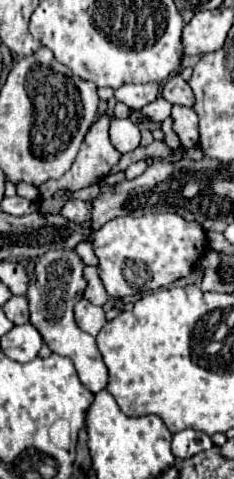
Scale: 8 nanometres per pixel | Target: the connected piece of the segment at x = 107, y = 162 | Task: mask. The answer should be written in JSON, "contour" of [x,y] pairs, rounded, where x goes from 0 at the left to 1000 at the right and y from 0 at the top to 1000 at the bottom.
{"contour":[[[423,240],[423,244],[397,253],[397,261],[380,265],[380,273],[372,273],[372,282],[363,282],[363,290],[355,290],[355,299],[346,299],[346,311],[338,311],[338,319],[329,319],[329,328],[321,328],[303,353],[295,353],[261,374],[192,378],[192,382],[167,390],[167,411],[175,411],[175,415],[218,415],[226,403],[252,399],[252,395],[278,395],[278,399],[338,399],[338,395],[363,395],[363,390],[380,390],[389,382],[406,382],[406,378],[423,378],[423,374],[440,374],[449,365],[474,361],[474,349],[500,344],[509,332],[517,332],[517,319],[509,319],[509,315],[474,303],[474,294],[466,294],[466,261],[474,261],[474,253],[483,253],[483,240]]]}

